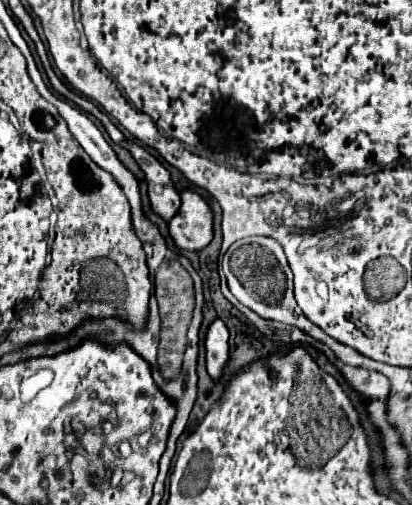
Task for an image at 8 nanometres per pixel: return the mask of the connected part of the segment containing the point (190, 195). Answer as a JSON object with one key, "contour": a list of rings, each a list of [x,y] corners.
{"contour":[[[195,191],[181,193],[181,209],[169,221],[175,245],[185,251],[201,251],[213,241],[213,211]]]}

